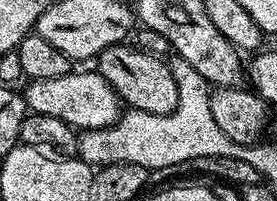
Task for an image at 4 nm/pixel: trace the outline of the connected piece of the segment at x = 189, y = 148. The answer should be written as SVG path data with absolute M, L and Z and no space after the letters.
M179 56L170 62L172 75L178 84L178 104L169 114L151 114L131 108L125 109L120 119L101 130L85 130L79 135L79 157L89 164L129 162L145 166L150 172L158 168L170 168L174 164L189 162L202 156L230 156L240 152L233 146L234 140L218 128L210 112L209 83L205 82L186 60Z

